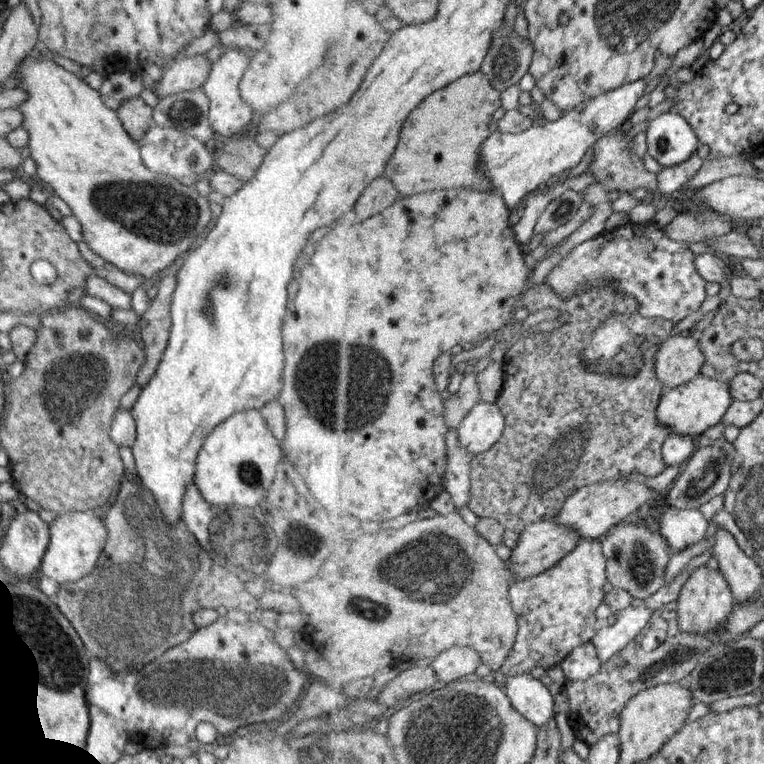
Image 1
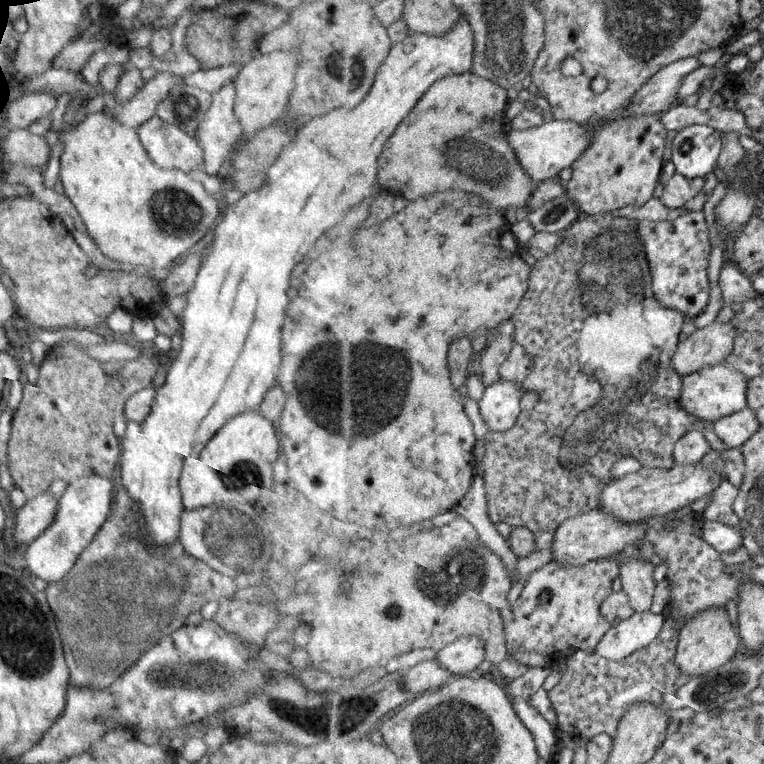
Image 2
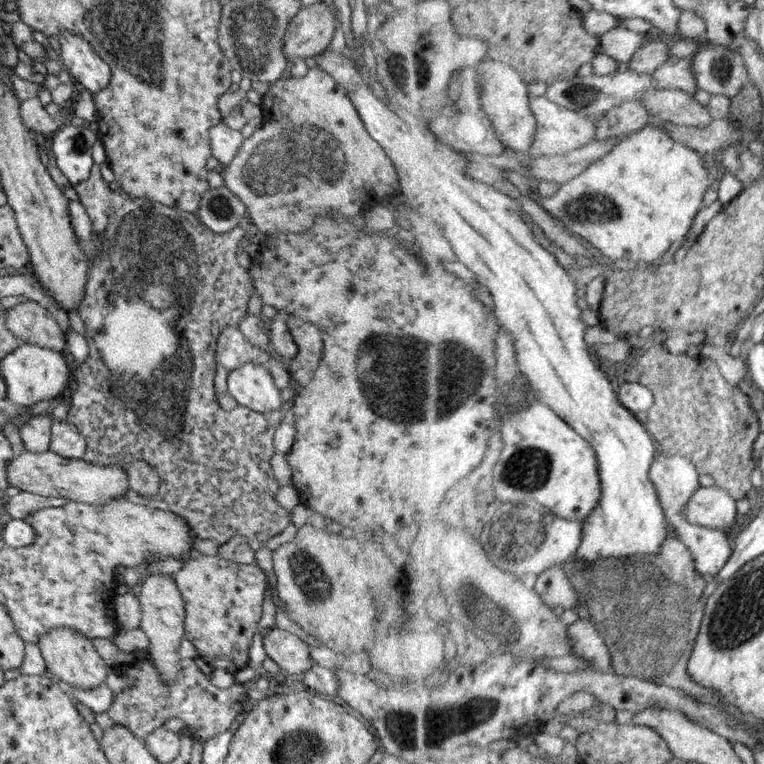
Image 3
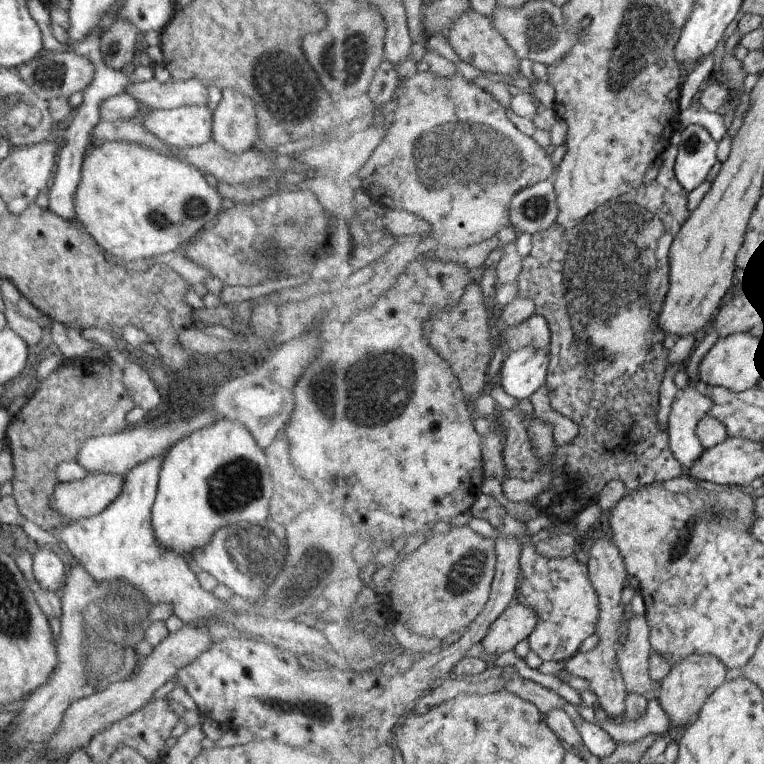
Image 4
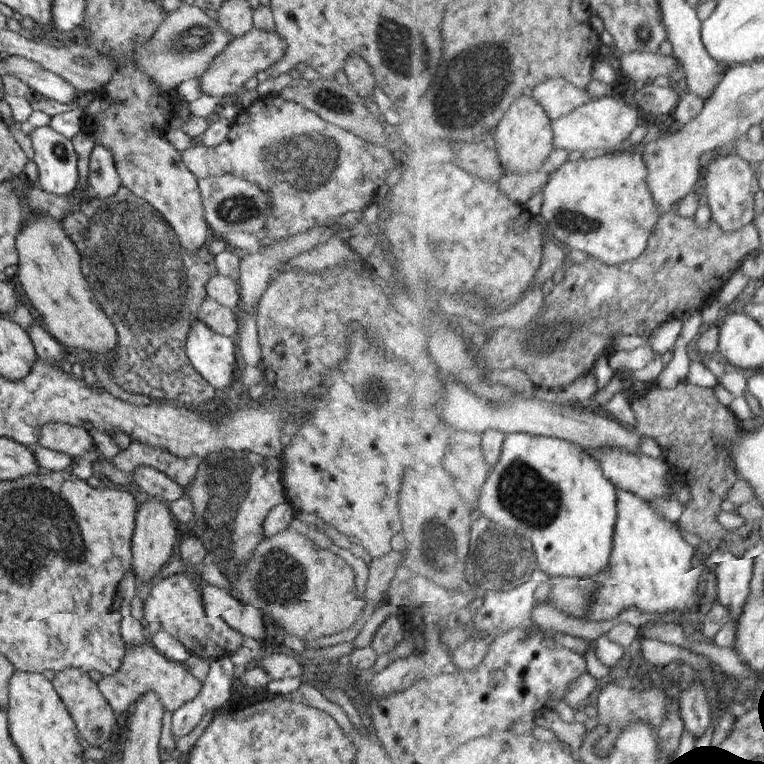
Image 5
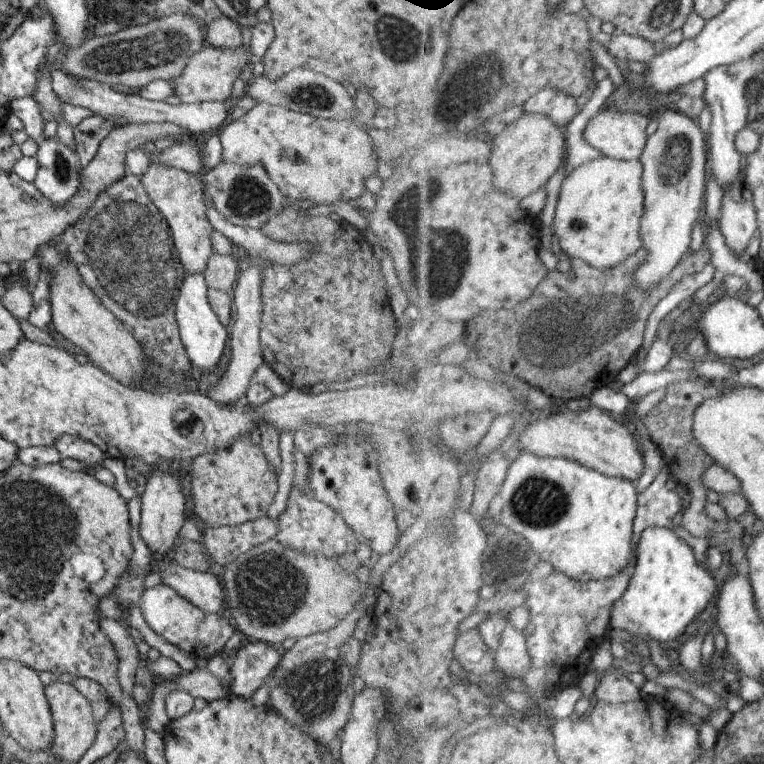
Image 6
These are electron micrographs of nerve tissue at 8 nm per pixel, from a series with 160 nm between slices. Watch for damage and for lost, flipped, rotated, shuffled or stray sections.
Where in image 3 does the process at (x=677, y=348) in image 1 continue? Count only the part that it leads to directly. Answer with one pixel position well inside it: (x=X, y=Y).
(x=29, y=323)

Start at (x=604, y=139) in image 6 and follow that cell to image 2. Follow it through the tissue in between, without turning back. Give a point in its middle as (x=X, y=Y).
(x=216, y=136)

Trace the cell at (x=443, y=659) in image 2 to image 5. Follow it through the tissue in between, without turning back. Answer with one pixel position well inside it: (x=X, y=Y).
(x=242, y=613)

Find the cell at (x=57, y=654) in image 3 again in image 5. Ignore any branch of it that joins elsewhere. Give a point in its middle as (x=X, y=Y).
(x=93, y=718)

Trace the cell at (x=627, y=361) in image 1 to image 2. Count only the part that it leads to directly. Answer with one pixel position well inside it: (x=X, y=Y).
(x=601, y=348)

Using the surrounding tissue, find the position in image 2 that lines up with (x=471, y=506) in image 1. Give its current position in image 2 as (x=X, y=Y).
(x=483, y=508)

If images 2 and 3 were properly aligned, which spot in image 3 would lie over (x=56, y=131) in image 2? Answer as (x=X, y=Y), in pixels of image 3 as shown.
(x=719, y=119)

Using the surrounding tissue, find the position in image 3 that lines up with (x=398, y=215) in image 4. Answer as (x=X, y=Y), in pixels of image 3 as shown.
(x=365, y=217)

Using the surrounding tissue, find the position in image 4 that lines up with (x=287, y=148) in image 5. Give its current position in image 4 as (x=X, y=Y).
(x=469, y=147)

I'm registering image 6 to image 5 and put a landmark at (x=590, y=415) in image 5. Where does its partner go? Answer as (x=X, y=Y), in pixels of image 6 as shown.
(x=597, y=414)

